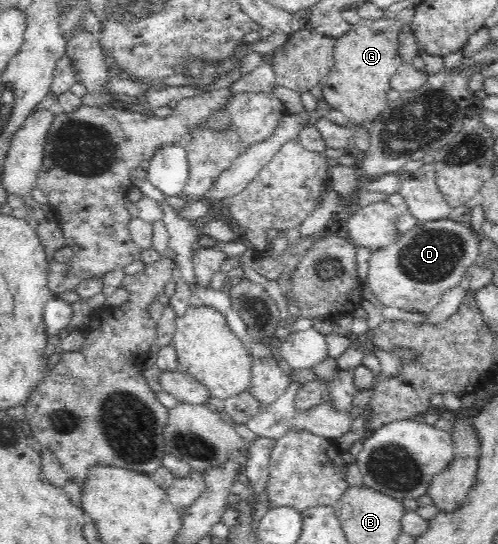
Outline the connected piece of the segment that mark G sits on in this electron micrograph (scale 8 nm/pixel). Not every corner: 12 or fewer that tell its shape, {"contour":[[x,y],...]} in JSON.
{"contour":[[362,18],[335,39],[324,100],[366,126],[387,106],[403,22]]}

